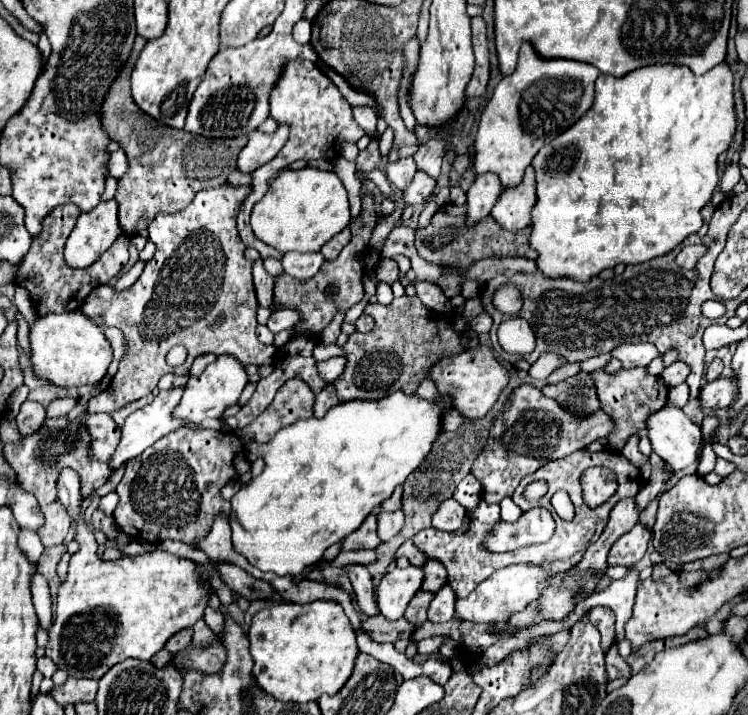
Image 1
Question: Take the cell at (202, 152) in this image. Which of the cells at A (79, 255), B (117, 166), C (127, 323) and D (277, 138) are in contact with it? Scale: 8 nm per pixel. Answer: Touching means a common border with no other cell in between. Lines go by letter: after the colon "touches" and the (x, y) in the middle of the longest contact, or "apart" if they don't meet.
A: touches (117, 214)
B: touches (127, 163)
C: touches (184, 206)
D: touches (240, 150)

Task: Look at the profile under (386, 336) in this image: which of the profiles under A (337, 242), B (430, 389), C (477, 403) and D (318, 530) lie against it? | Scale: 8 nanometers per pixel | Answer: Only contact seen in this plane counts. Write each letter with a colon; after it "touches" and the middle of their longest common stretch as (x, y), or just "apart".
A: apart
B: touches (418, 385)
C: touches (439, 359)
D: touches (377, 399)

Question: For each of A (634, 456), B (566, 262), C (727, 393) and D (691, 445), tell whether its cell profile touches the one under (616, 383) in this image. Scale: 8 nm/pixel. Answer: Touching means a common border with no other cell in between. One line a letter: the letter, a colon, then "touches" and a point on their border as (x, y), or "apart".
A: touches (627, 440)
B: apart
C: apart
D: touches (653, 413)

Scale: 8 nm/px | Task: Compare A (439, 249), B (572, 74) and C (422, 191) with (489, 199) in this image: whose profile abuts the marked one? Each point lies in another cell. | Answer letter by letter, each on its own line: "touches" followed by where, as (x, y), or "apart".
A: touches (473, 225)
B: touches (496, 175)
C: apart

